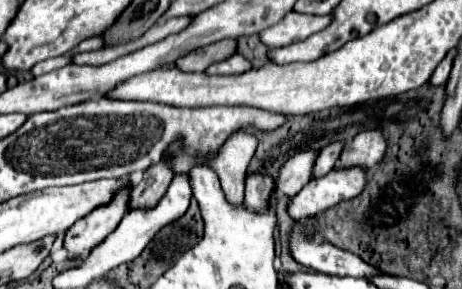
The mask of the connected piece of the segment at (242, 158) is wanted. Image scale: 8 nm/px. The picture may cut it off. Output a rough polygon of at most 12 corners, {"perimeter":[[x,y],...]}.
{"perimeter":[[236,132],[212,160],[226,200],[242,204],[256,138]]}

